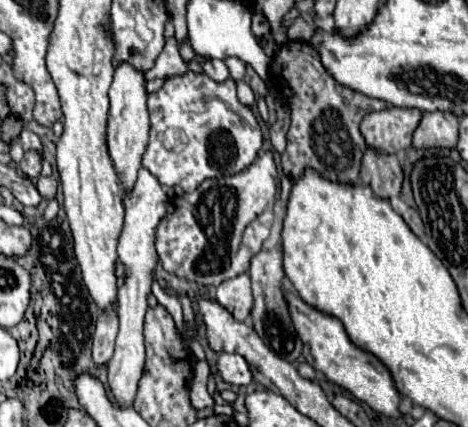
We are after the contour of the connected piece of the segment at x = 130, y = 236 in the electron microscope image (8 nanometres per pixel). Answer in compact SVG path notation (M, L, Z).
M139 169L137 181L131 191L121 195L125 217L123 217L123 229L117 243L117 257L125 265L125 283L117 293L117 313L119 313L119 335L115 343L115 353L109 361L109 387L119 407L131 407L137 395L137 383L143 375L145 367L145 345L143 345L143 321L145 313L149 309L147 297L151 295L151 283L153 273L157 269L159 257L155 251L155 229L165 217L167 207L167 193L161 187L161 183L145 169Z

